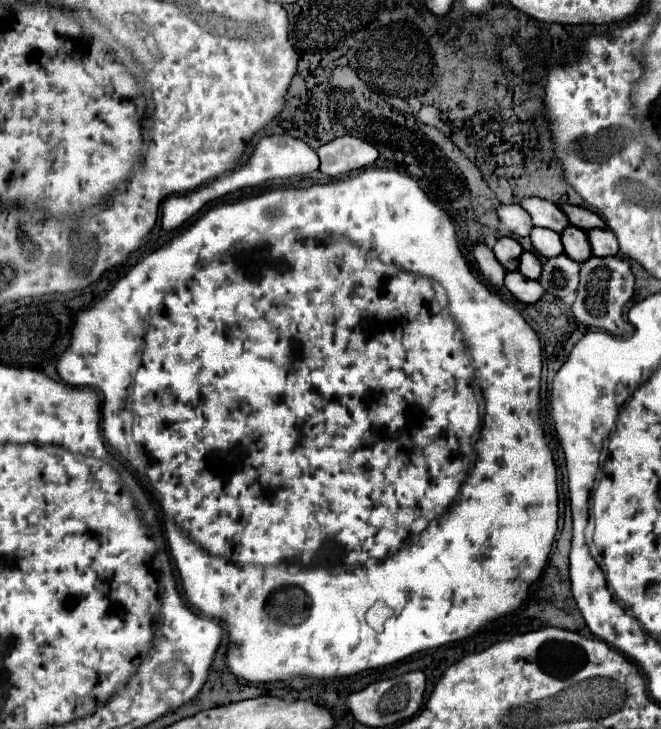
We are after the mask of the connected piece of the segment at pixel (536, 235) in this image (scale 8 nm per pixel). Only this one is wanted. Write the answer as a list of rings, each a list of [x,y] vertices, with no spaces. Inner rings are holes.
[[[533,228],[531,230],[531,242],[533,248],[543,256],[559,256],[559,252],[563,252],[563,244],[561,244],[561,236],[557,232],[551,230],[543,230],[543,228]]]

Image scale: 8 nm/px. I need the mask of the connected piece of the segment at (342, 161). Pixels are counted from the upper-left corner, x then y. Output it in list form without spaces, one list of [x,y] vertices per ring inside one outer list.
[[[353,136],[335,138],[333,142],[323,144],[317,154],[321,160],[319,170],[327,176],[339,176],[369,166],[377,160],[377,150],[369,142],[363,142]]]

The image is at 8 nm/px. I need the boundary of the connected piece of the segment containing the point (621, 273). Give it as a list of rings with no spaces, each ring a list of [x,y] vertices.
[[[591,256],[587,262],[581,264],[581,284],[577,290],[577,300],[571,308],[573,316],[589,328],[599,328],[617,336],[625,336],[629,332],[629,324],[623,320],[623,306],[633,296],[633,282],[635,278],[631,274],[631,268],[621,258]]]

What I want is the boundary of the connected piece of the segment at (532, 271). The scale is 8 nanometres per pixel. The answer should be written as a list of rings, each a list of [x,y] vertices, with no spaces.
[[[523,252],[521,260],[519,260],[519,272],[523,276],[527,276],[529,280],[539,280],[539,276],[541,276],[541,262],[539,262],[539,258],[535,254],[531,254],[531,252]]]

